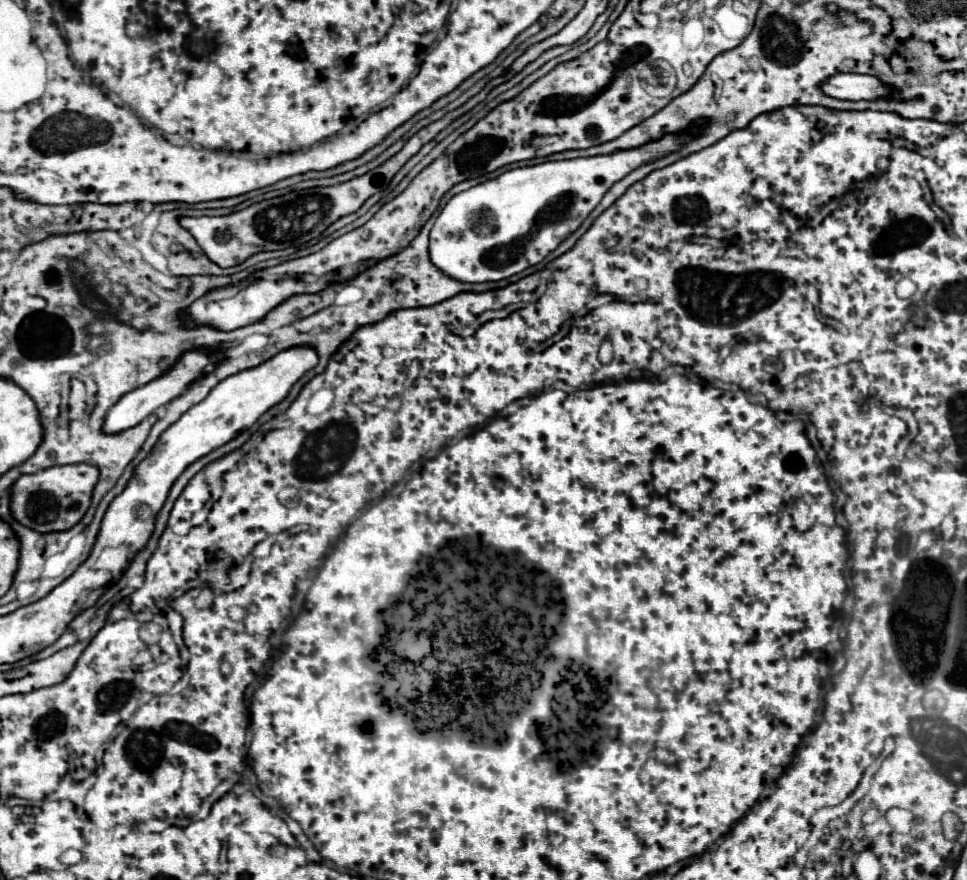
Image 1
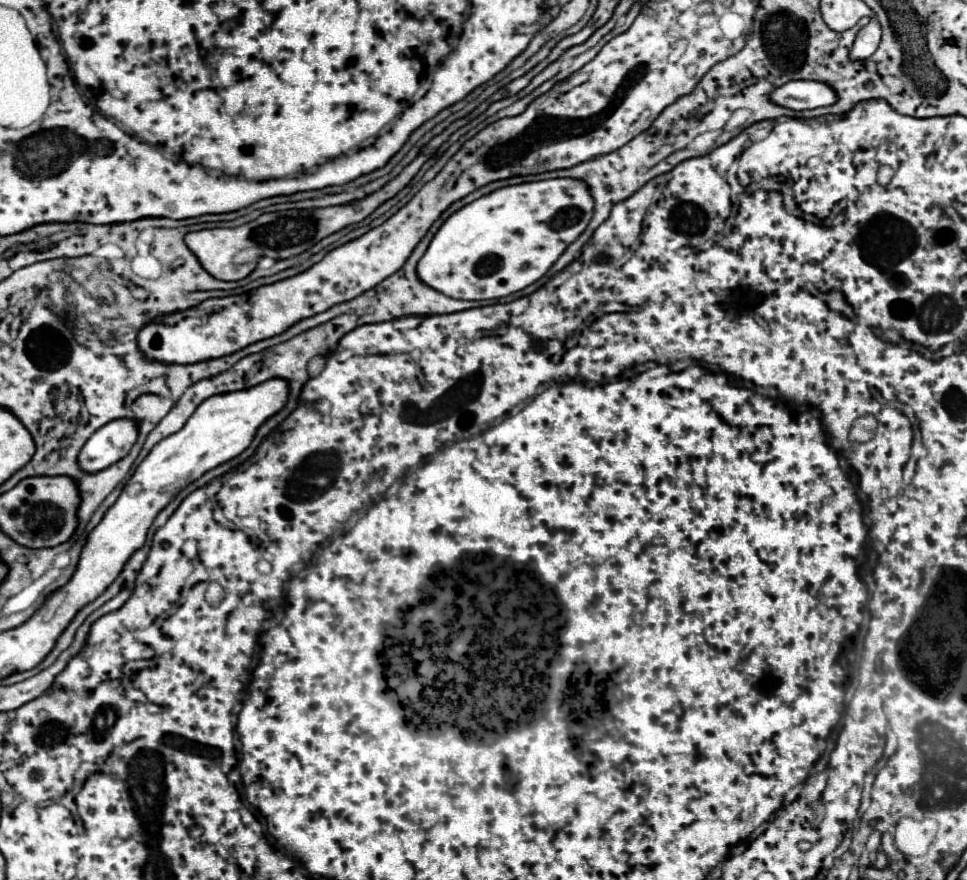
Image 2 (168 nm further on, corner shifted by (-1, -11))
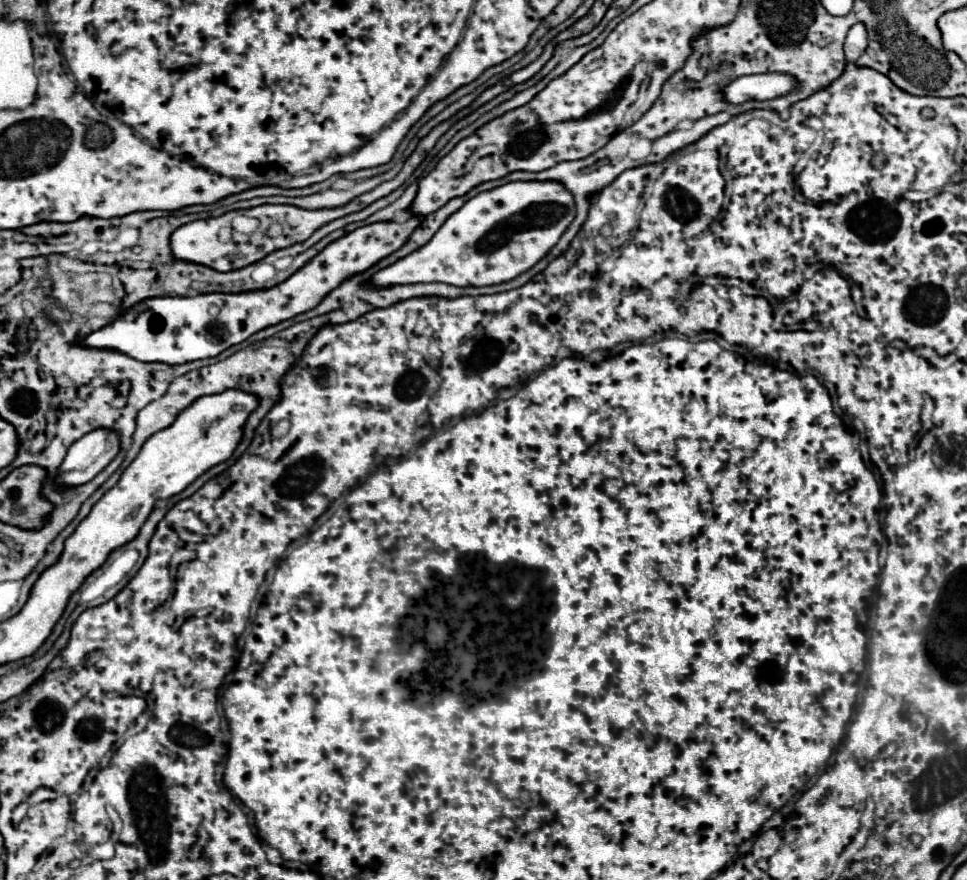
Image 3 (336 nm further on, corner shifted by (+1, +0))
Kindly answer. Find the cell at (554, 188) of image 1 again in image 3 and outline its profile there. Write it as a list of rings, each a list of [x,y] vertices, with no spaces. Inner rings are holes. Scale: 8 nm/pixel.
[[[515,181],[479,193],[453,213],[435,237],[415,253],[377,271],[367,283],[375,289],[441,281],[457,287],[511,281],[543,259],[575,217],[573,195],[557,181]]]

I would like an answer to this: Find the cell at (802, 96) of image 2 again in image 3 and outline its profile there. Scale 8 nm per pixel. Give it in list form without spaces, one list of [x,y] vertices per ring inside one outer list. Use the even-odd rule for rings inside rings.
[[[763,73],[763,75],[745,75],[737,77],[723,87],[723,97],[731,105],[739,105],[749,99],[765,101],[791,93],[797,87],[795,79],[785,73]]]

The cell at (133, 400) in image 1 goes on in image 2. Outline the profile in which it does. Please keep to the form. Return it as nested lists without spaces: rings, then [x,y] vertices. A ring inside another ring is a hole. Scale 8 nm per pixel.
[[[113,420],[99,428],[83,446],[79,464],[85,472],[99,472],[125,458],[139,436],[135,420]]]

